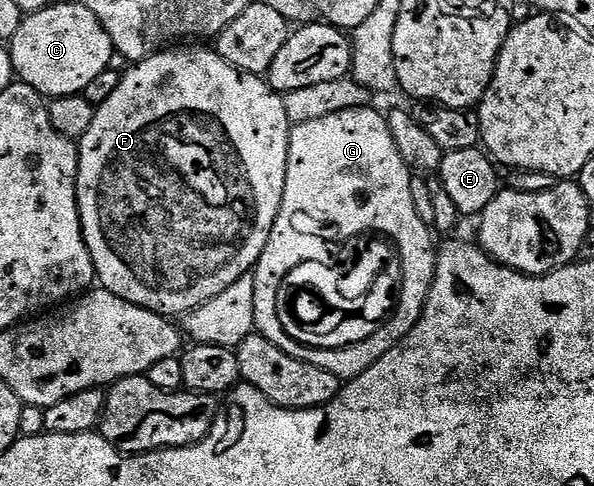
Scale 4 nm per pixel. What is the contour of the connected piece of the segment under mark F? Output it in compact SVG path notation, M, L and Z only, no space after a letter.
M169 47L143 61L130 64L129 70L121 73L119 87L107 95L103 104L94 108L91 127L87 127L87 131L79 138L77 150L77 206L96 280L109 292L119 295L119 299L162 315L184 315L198 309L203 303L215 299L215 295L227 291L231 283L253 269L279 215L289 162L291 126L287 119L284 96L275 92L264 76L241 72L227 64L212 48L181 48L185 47Z

